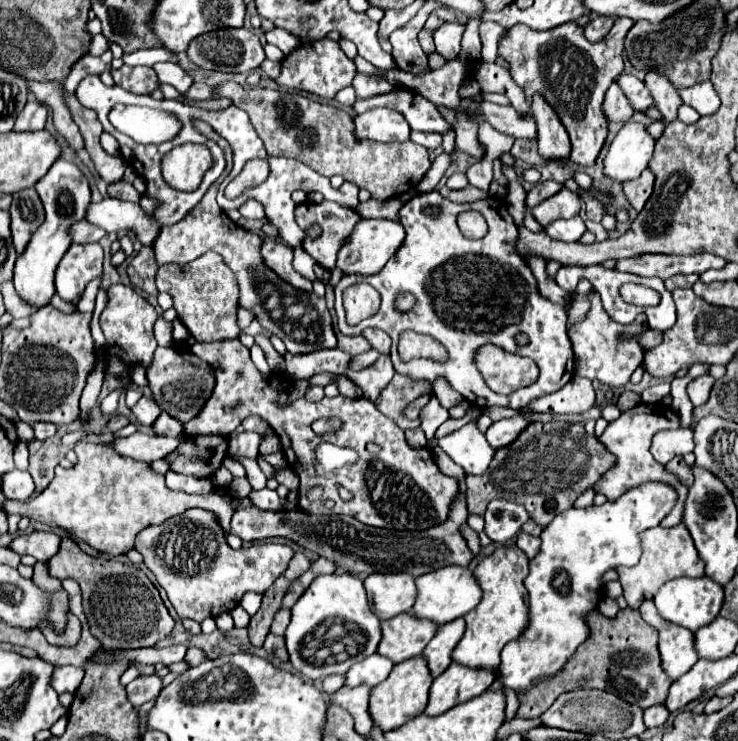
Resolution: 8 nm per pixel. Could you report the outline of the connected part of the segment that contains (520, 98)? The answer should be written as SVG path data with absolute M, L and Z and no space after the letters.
M481 61L477 67L475 67L475 79L479 81L481 89L483 91L497 91L497 93L503 93L511 105L515 107L517 113L521 115L527 115L531 113L527 101L525 101L525 93L523 89L511 79L509 71L497 63L487 63L487 61Z

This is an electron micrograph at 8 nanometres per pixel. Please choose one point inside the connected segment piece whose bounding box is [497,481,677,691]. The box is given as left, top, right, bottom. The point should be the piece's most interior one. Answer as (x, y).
(564, 582)

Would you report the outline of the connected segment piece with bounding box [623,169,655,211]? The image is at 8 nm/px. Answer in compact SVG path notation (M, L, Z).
M645 169L639 179L633 179L633 181L623 183L625 197L627 197L627 201L631 203L633 209L637 209L637 211L643 209L643 205L647 203L649 195L653 191L653 179L655 179L653 173L649 169Z

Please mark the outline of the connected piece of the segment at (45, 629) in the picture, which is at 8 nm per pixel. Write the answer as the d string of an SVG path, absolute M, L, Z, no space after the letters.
M67 613L67 625L63 629L63 633L57 633L53 629L53 625L49 623L49 619L43 619L39 623L39 631L45 635L45 639L53 645L75 645L75 641L79 639L79 633L81 633L81 623L75 615Z

